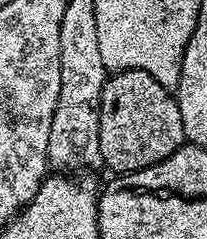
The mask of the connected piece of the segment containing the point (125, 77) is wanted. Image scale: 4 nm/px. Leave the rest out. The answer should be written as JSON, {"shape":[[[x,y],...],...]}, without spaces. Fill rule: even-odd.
{"shape":[[[120,70],[108,77],[101,92],[99,123],[103,166],[115,170],[111,172],[116,175],[144,170],[173,156],[185,145],[187,137],[178,97],[144,70]]]}

